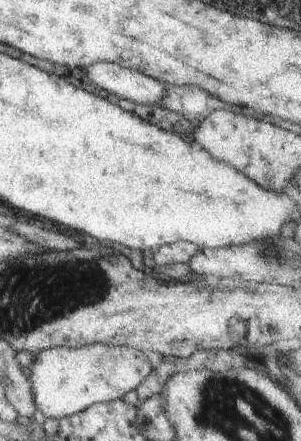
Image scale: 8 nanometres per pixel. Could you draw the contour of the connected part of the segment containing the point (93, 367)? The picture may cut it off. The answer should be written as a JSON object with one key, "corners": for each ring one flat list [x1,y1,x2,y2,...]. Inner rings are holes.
{"corners":[[99,343,79,348,55,347,35,353,29,365,28,379,37,410,49,419,62,419,88,409,95,403,121,399,127,392,136,390,139,384,152,373,153,364,148,354,128,346,109,346]]}

